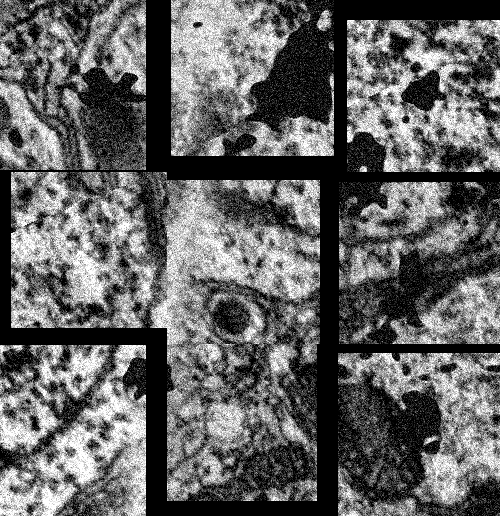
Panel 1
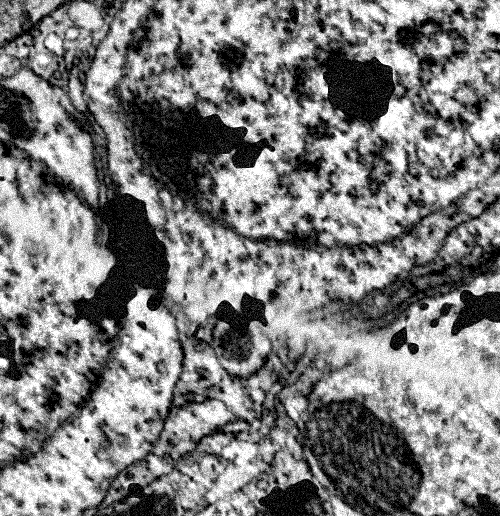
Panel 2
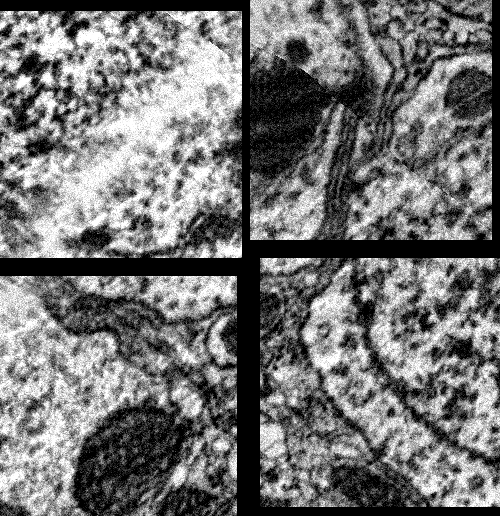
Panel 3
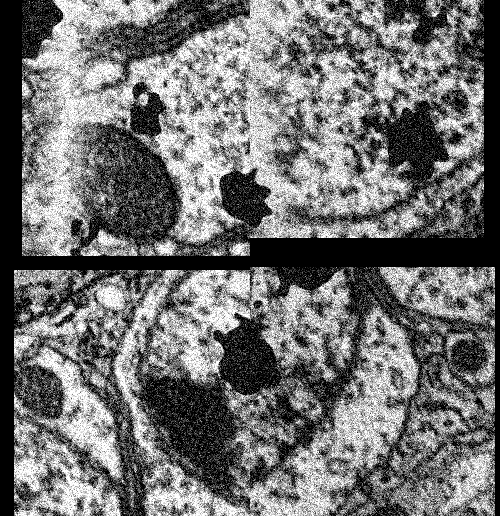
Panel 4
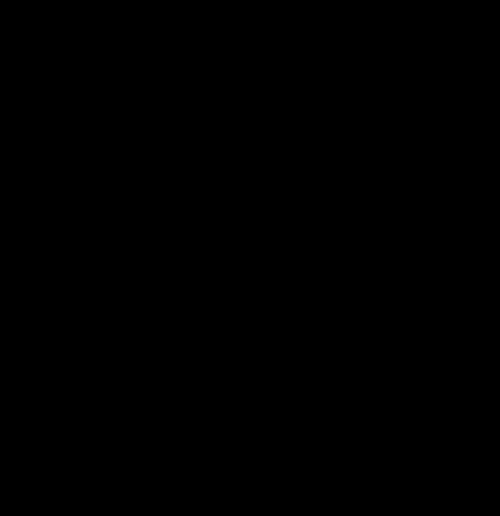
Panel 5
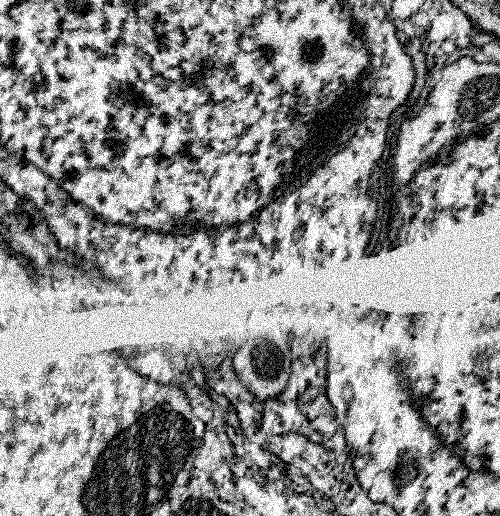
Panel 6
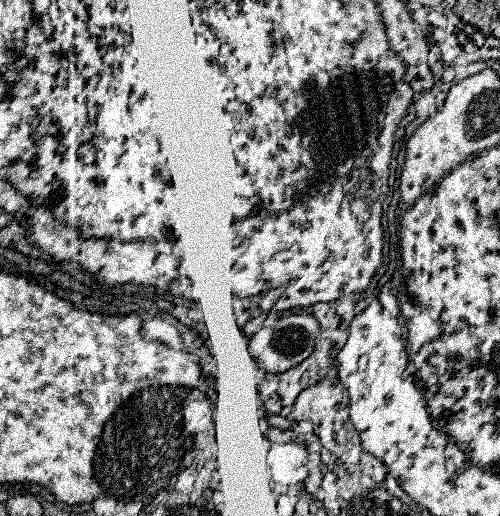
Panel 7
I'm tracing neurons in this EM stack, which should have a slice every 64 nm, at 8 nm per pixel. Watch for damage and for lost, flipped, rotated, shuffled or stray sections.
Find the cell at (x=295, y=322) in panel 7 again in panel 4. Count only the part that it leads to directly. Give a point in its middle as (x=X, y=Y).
(x=476, y=362)

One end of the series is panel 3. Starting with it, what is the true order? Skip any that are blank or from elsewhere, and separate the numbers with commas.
3, 1, 7, 4, 2, 6

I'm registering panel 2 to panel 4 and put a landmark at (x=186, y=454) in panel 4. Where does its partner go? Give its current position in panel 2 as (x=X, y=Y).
(x=162, y=170)

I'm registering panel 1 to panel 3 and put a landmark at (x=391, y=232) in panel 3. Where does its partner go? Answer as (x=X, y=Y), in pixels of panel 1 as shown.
(x=105, y=237)

